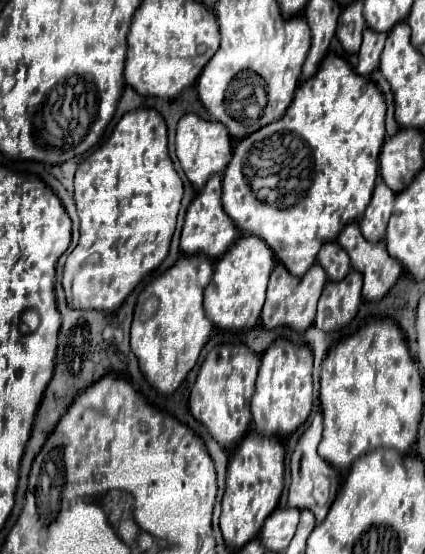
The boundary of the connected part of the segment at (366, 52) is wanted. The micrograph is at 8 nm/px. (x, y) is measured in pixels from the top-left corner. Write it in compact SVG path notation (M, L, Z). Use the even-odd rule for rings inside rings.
M365 30L363 32L363 44L359 50L359 64L357 64L357 74L359 76L369 76L373 70L379 68L379 56L385 46L387 34L375 34L375 30Z

